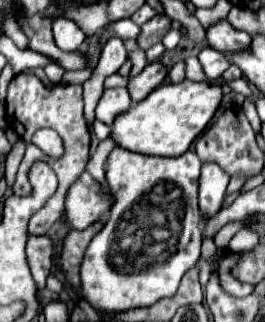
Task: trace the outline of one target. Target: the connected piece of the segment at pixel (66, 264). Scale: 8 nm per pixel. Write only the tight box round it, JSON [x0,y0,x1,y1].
[62,223,104,289]

